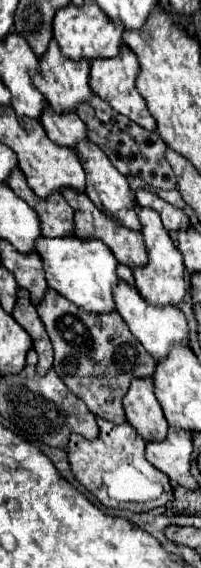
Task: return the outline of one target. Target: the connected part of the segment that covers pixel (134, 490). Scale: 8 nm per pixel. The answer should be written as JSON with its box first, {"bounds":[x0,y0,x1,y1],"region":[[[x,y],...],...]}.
{"bounds":[68,418,174,512],"region":[[[98,418],[100,434],[96,440],[86,440],[84,436],[70,436],[68,444],[68,462],[74,478],[92,492],[100,504],[108,508],[120,508],[130,512],[148,512],[152,508],[164,506],[174,498],[170,480],[164,472],[154,468],[144,458],[146,442],[138,432],[128,424],[114,424],[104,418]]]}

